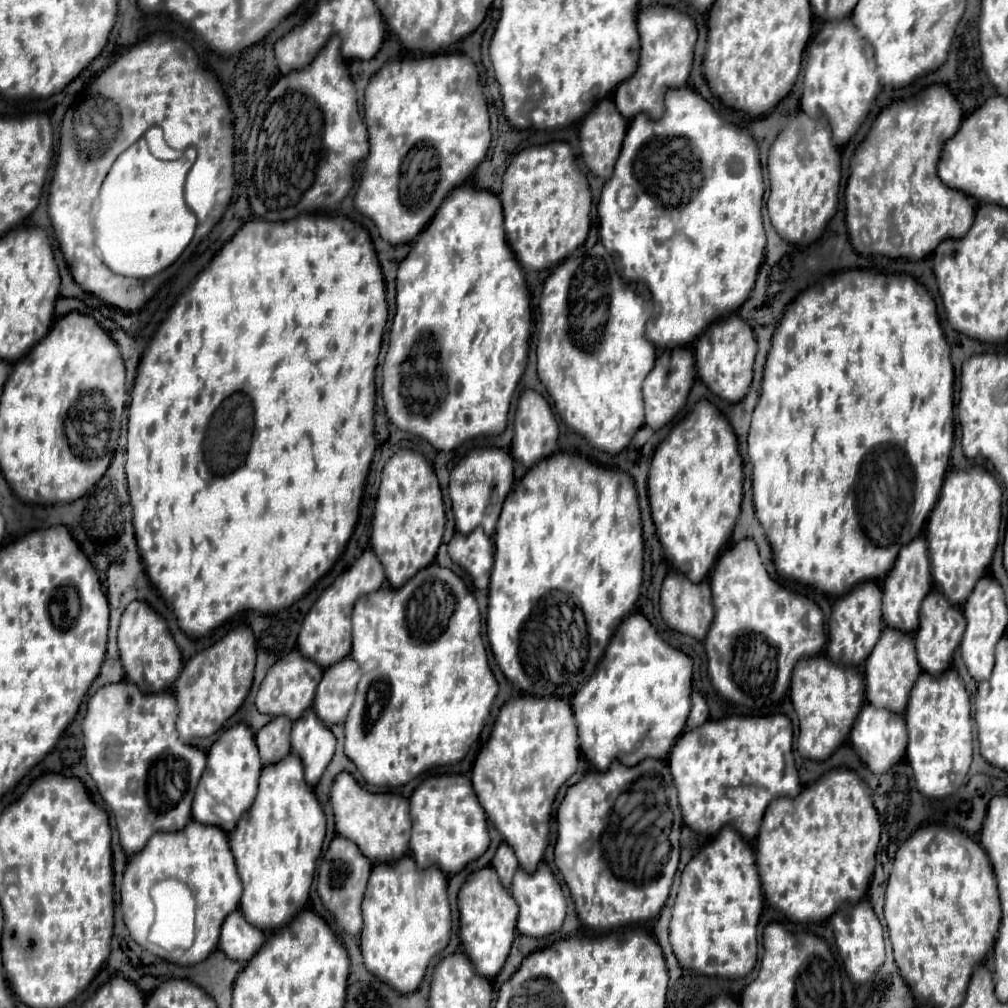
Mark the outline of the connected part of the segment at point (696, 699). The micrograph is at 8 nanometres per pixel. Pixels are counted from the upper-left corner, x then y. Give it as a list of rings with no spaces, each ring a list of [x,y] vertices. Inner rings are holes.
[[[693,691],[693,695],[691,695],[691,713],[689,713],[689,719],[687,719],[687,729],[697,729],[707,719],[709,719],[707,703],[705,703],[705,699],[703,699],[701,693]]]

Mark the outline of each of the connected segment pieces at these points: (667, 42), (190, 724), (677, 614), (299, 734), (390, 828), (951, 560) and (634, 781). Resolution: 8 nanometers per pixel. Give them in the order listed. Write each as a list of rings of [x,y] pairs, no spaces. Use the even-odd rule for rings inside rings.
[[[649,7],[639,13],[637,29],[641,37],[641,57],[639,67],[631,79],[621,83],[615,91],[615,105],[625,119],[633,119],[645,113],[649,119],[661,119],[665,107],[663,99],[669,89],[679,89],[687,83],[693,65],[693,47],[697,41],[697,27],[693,19],[677,9],[669,7]]]
[[[245,625],[229,631],[217,645],[197,653],[183,667],[175,681],[175,697],[179,705],[177,731],[179,737],[189,743],[195,737],[209,737],[219,731],[225,721],[243,705],[255,671],[255,637]]]
[[[671,571],[663,581],[659,605],[661,605],[661,617],[663,617],[663,621],[667,623],[669,629],[679,631],[683,635],[689,635],[697,641],[705,641],[707,631],[709,631],[711,621],[713,621],[713,615],[715,615],[713,603],[711,603],[711,589],[709,589],[707,581],[695,585],[685,575]]]
[[[313,709],[305,711],[303,717],[293,723],[291,751],[303,761],[307,785],[315,787],[333,759],[335,737]]]
[[[339,773],[331,789],[331,805],[335,813],[337,835],[351,839],[371,863],[395,863],[409,853],[409,835],[411,835],[411,817],[409,801],[393,793],[367,793],[357,785],[349,773]]]
[[[983,467],[949,471],[939,501],[927,521],[927,545],[935,589],[947,595],[949,603],[963,607],[975,583],[989,573],[1001,527],[1001,487]]]
[[[645,759],[637,767],[625,767],[625,769],[623,769],[623,763],[613,761],[611,769],[605,771],[605,773],[589,771],[577,785],[569,787],[563,803],[559,805],[557,823],[559,823],[559,839],[557,839],[557,845],[555,845],[555,865],[559,867],[559,871],[561,871],[561,875],[563,875],[565,883],[567,883],[567,887],[571,891],[571,897],[573,897],[573,903],[575,903],[575,909],[577,909],[577,917],[579,917],[579,921],[585,927],[591,927],[591,929],[597,929],[597,931],[607,931],[607,929],[615,929],[615,927],[623,927],[623,925],[647,921],[647,919],[653,919],[653,917],[659,915],[663,903],[669,897],[671,883],[673,883],[673,877],[675,877],[675,871],[677,871],[677,863],[679,863],[679,833],[681,833],[681,825],[683,825],[681,823],[681,817],[679,817],[677,789],[673,785],[673,779],[671,779],[671,773],[669,773],[669,767],[667,767],[665,761],[661,761],[661,759]],[[667,825],[669,825],[669,845],[661,845],[661,847],[667,847],[665,849],[665,855],[657,855],[659,841],[661,841],[661,835],[667,831]]]

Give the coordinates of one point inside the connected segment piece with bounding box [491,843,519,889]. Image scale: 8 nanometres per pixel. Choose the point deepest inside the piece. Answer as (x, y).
(504, 862)

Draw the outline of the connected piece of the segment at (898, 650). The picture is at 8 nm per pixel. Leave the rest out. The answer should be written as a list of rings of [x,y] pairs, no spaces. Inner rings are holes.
[[[883,629],[879,643],[875,645],[873,655],[865,661],[865,681],[867,681],[867,701],[873,707],[883,707],[901,715],[907,709],[909,693],[915,685],[915,679],[921,675],[921,667],[915,655],[913,635],[901,633],[897,629]]]

